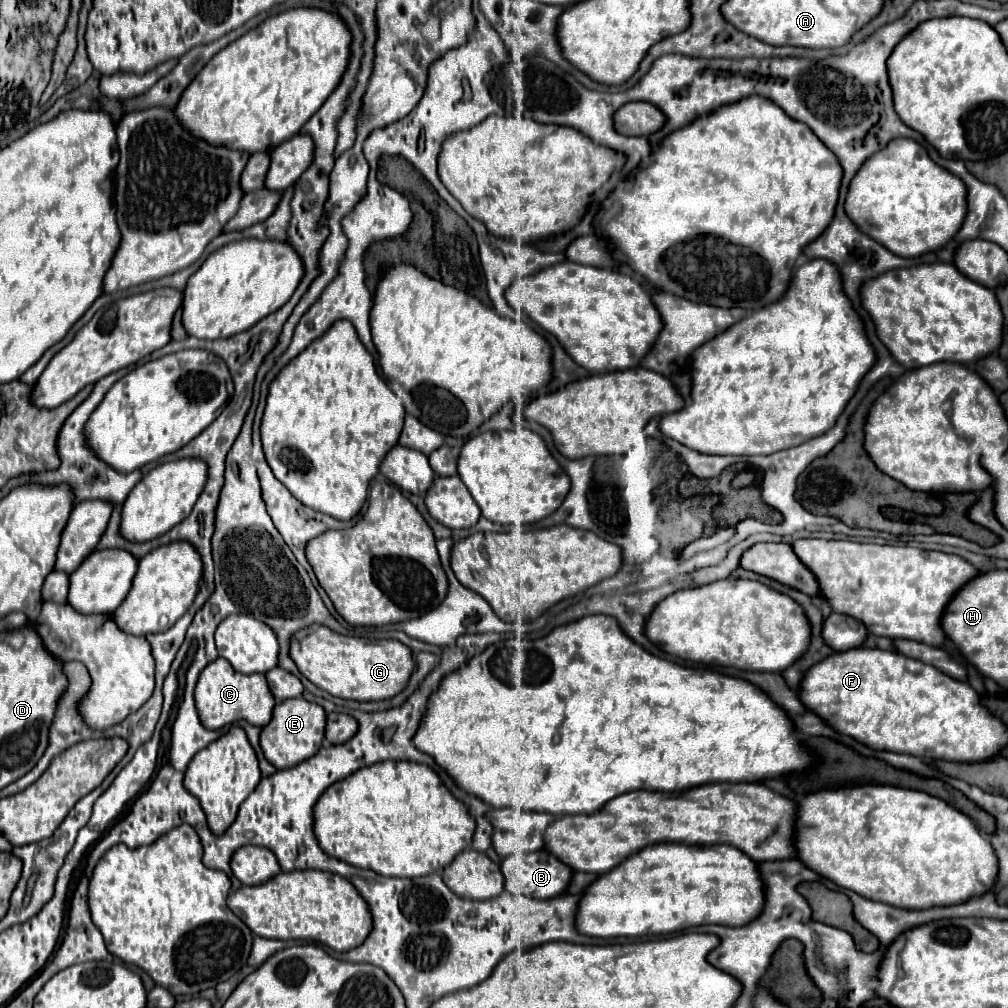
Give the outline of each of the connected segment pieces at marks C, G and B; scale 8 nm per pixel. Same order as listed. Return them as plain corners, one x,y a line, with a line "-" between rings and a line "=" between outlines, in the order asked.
216,658
202,670
194,698
200,720
208,730
220,730
236,720
246,720
262,728
272,718
276,706
276,700
268,688
268,682
264,680
264,674
250,674
250,676
240,674
224,658
=
316,624
292,636
290,656
312,684
332,696
358,702
394,698
408,686
408,680
416,670
414,652
398,640
342,636
=
538,850
522,856
506,856
500,864
502,874
506,878
506,890
510,894
524,894
530,898
550,900
566,892
570,880
572,880
572,868
568,868
564,862
560,862
556,856
552,856
548,850

